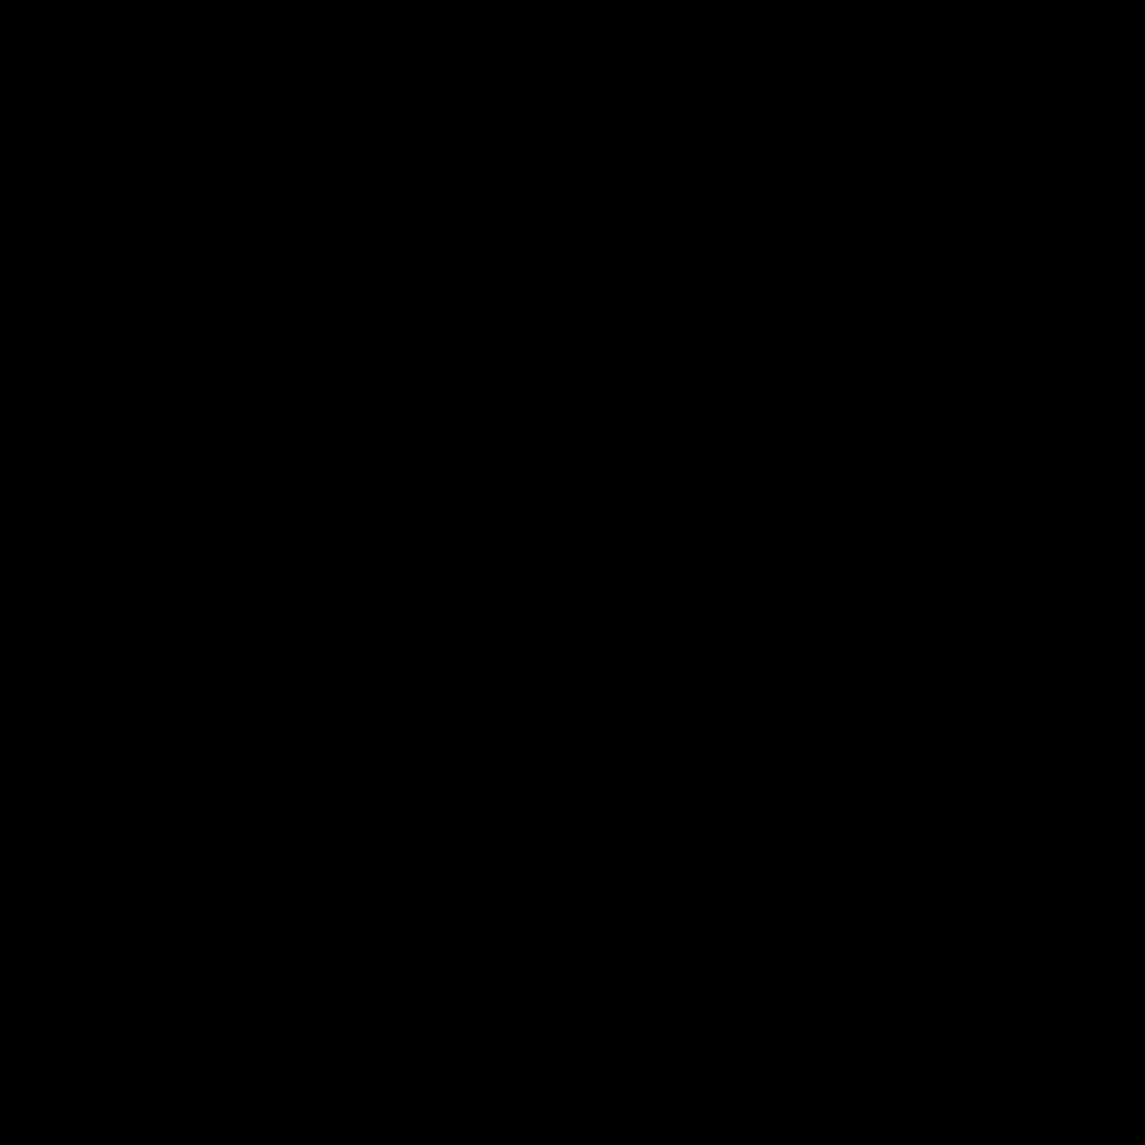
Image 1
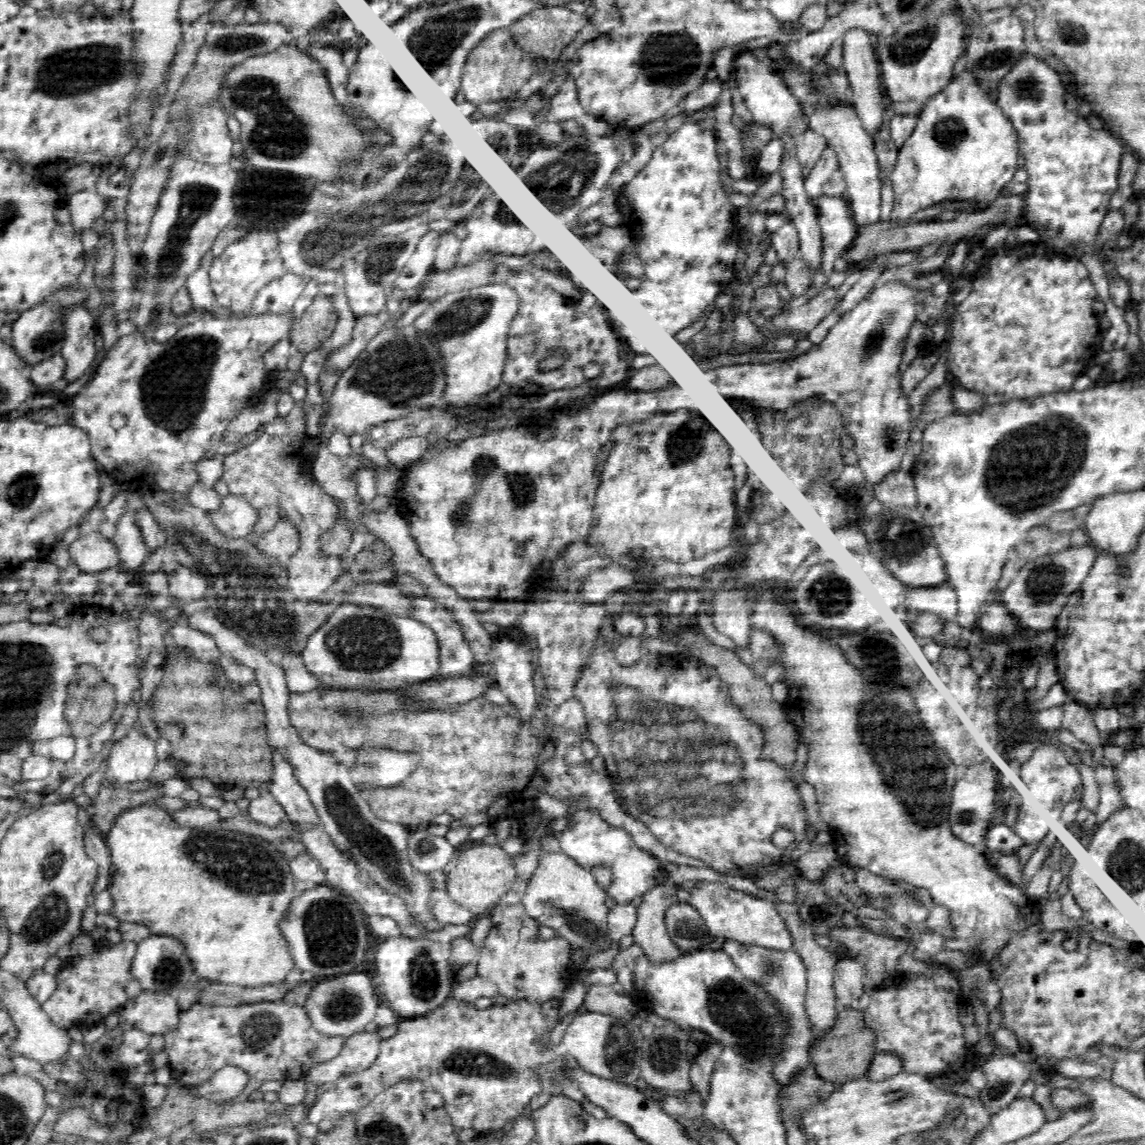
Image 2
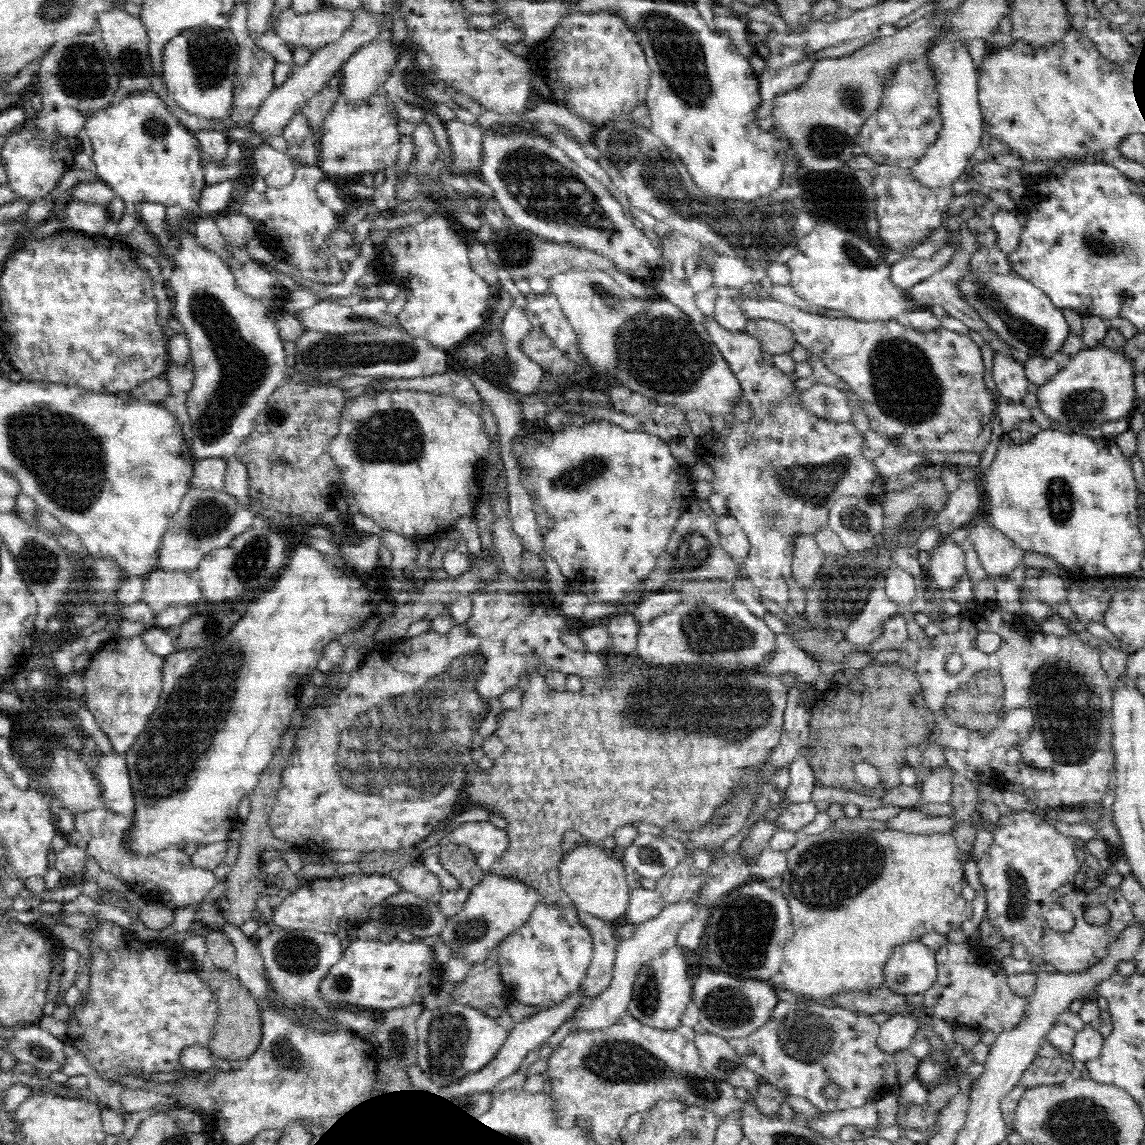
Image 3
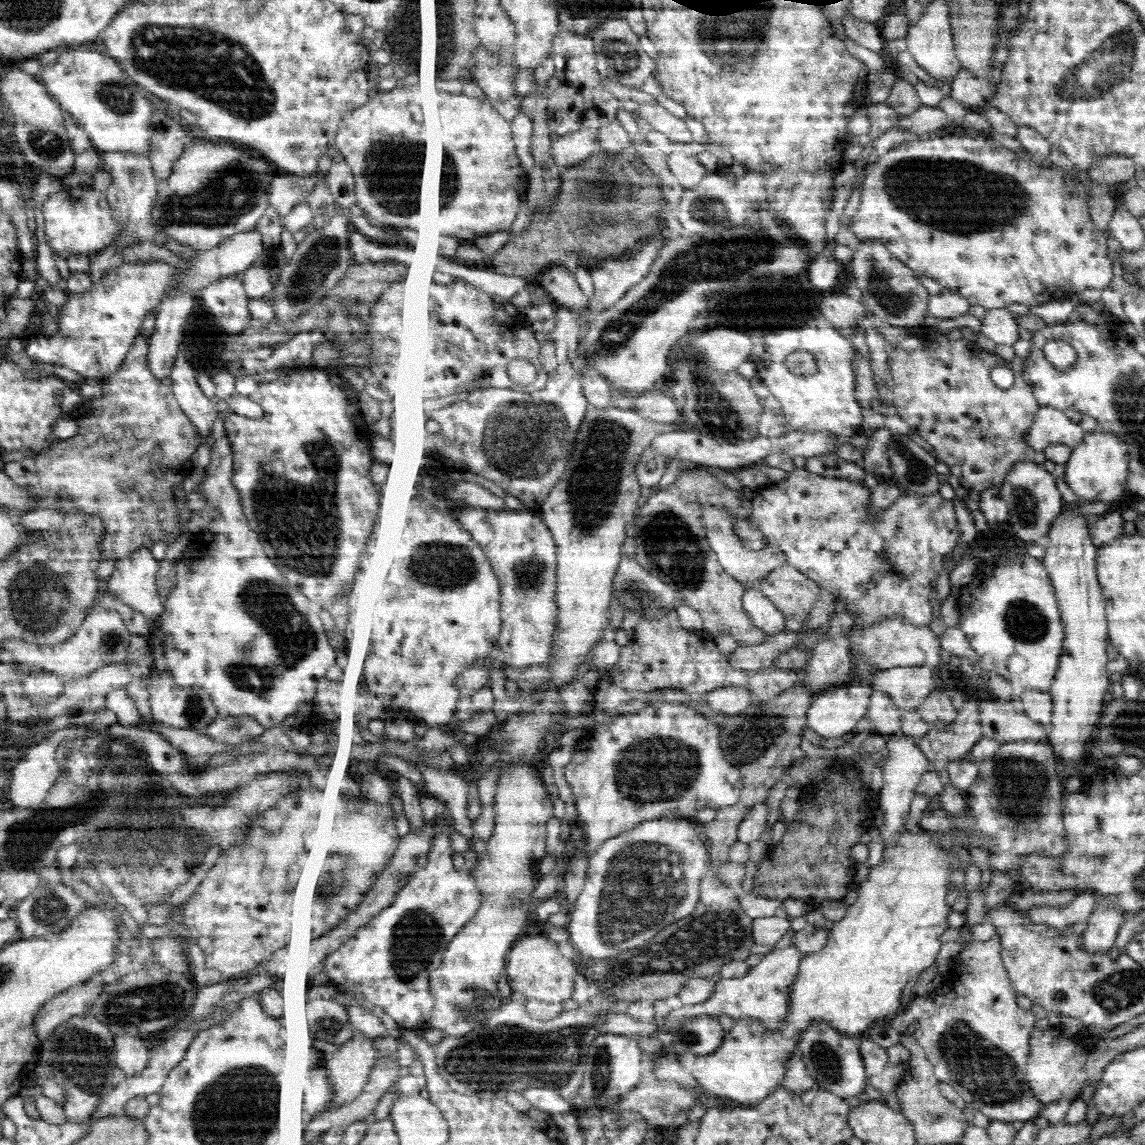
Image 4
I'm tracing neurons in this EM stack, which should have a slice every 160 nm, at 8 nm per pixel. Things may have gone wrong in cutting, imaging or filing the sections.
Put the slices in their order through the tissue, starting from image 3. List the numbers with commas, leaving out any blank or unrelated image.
3, 2, 4

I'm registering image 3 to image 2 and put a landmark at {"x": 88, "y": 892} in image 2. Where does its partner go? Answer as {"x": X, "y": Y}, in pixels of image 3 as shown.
{"x": 980, "y": 901}

